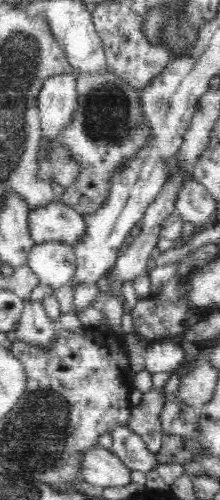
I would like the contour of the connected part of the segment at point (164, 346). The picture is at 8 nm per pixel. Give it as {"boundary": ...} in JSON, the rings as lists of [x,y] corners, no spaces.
{"boundary":[[[164,340],[146,346],[145,368],[151,375],[175,372],[182,364],[185,364],[185,351],[181,345]]]}

